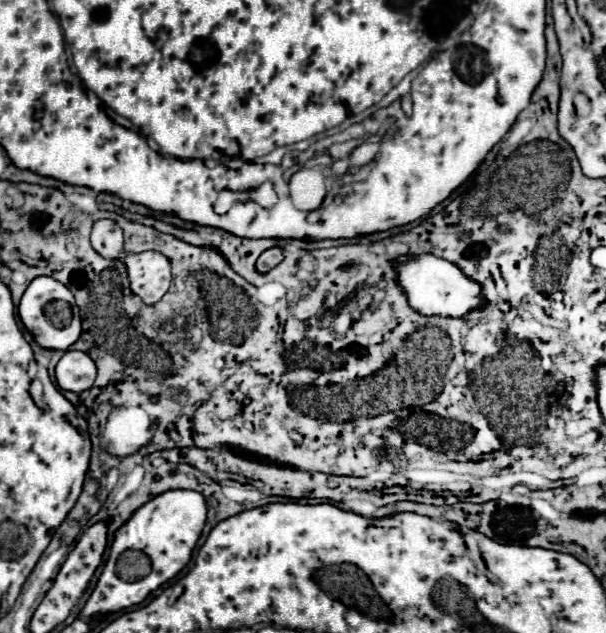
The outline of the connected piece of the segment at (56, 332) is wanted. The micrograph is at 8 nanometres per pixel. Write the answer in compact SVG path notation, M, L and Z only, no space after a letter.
M35 277L19 303L19 317L33 339L45 349L67 351L81 335L81 317L79 307L75 305L73 293L53 277Z

